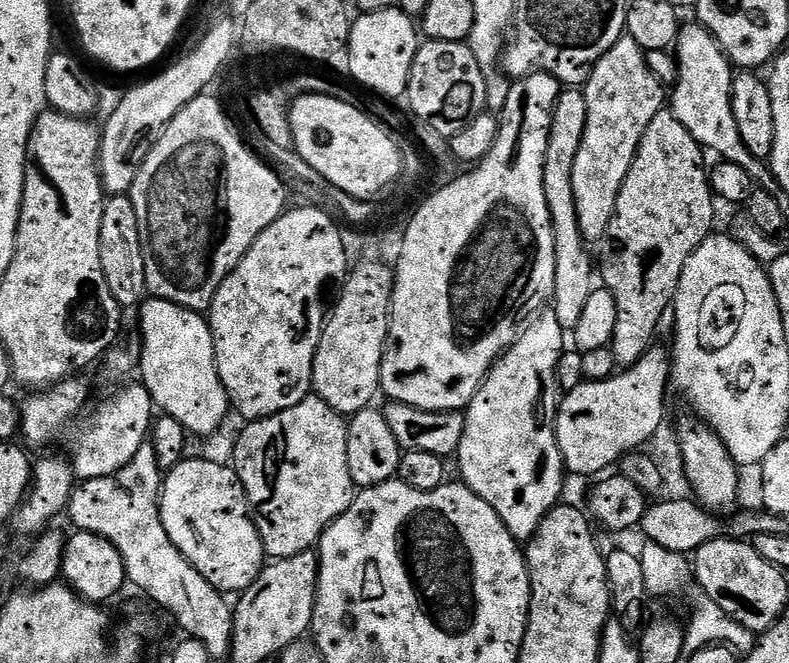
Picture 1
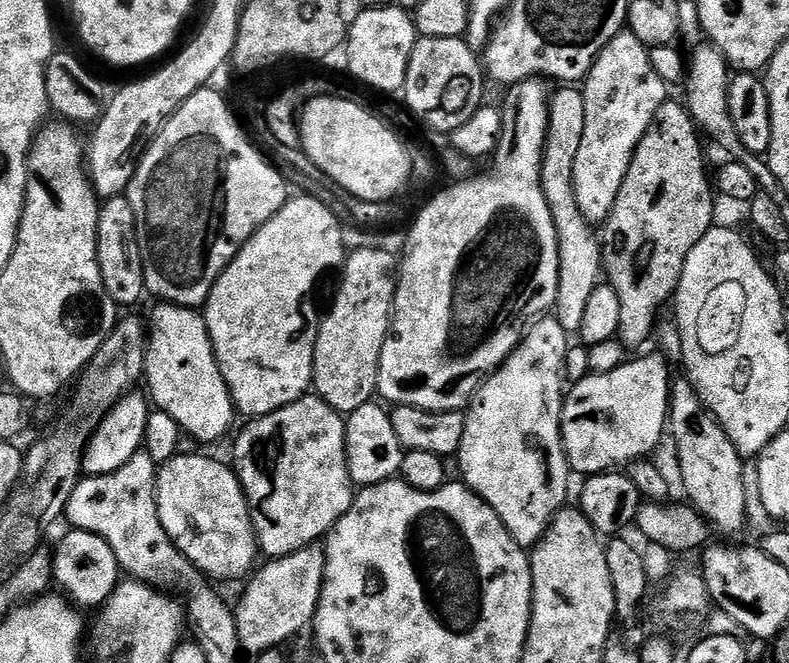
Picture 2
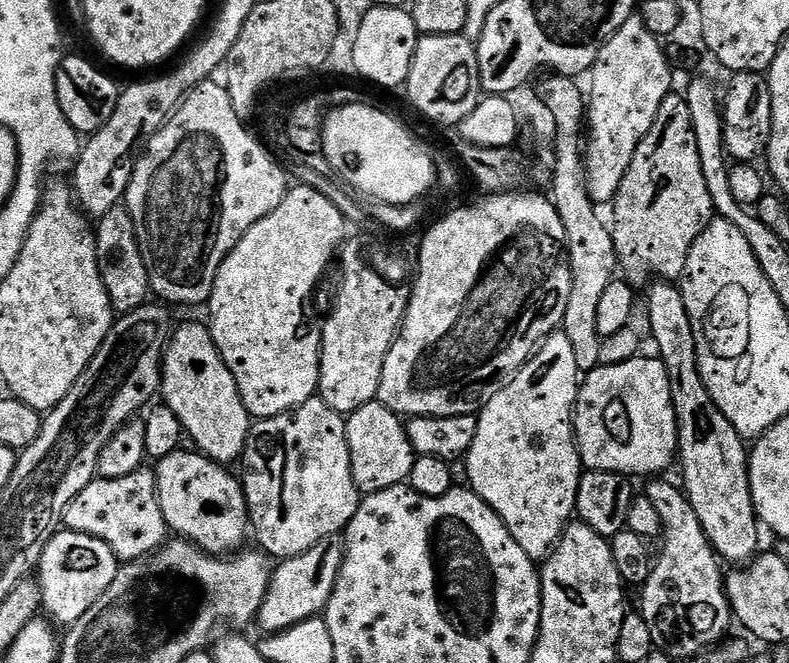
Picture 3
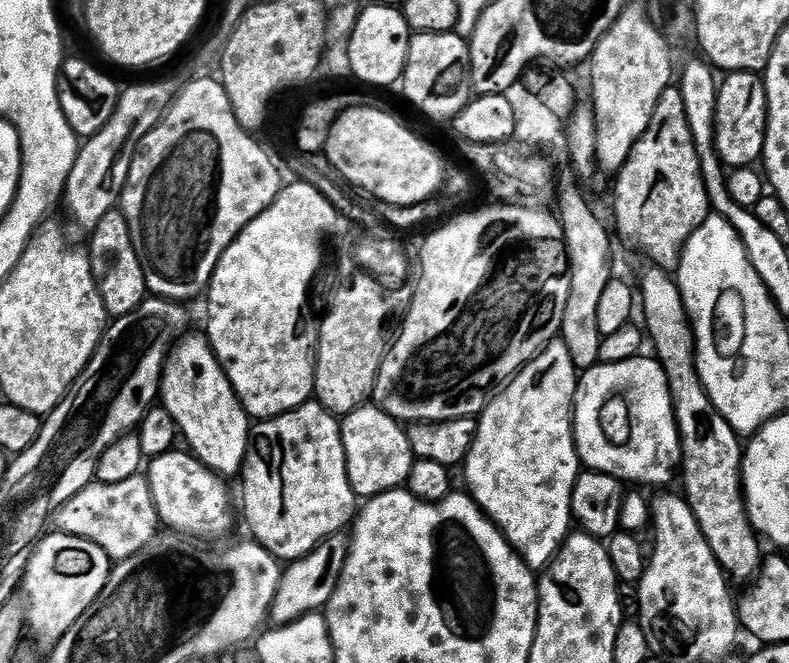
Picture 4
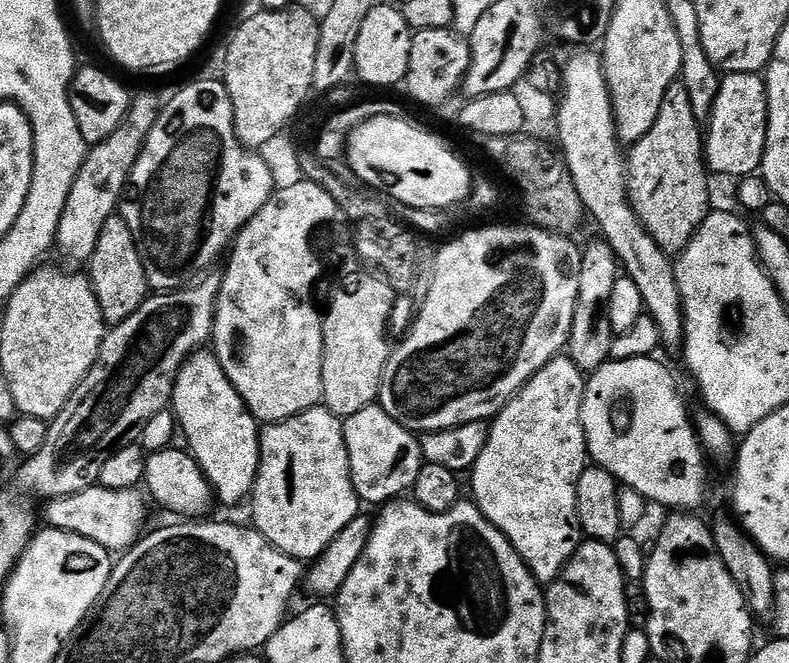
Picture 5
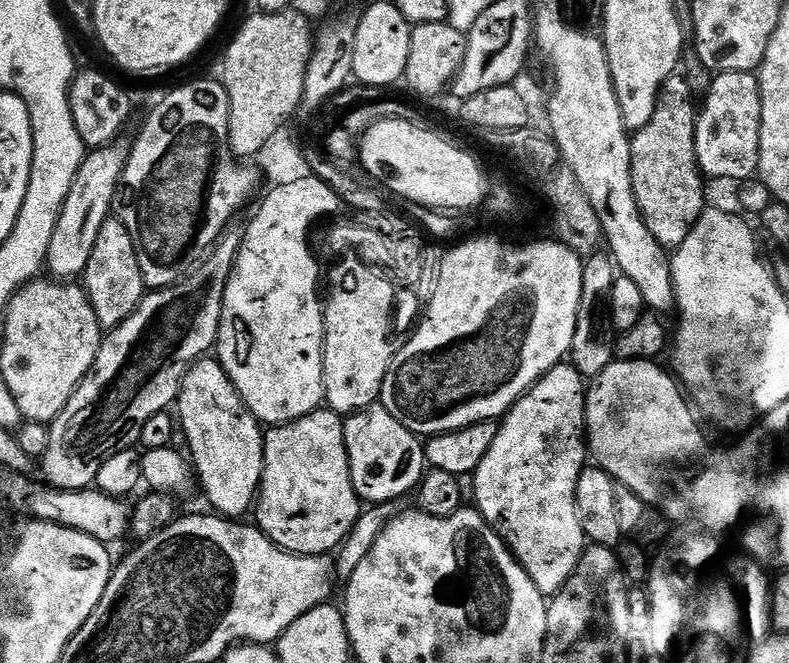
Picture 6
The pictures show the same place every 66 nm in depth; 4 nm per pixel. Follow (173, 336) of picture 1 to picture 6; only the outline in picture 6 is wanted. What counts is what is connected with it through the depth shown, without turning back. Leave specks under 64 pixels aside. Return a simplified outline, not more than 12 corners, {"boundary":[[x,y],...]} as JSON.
{"boundary":[[219,359],[178,397],[211,511],[244,518],[264,477],[262,425]]}

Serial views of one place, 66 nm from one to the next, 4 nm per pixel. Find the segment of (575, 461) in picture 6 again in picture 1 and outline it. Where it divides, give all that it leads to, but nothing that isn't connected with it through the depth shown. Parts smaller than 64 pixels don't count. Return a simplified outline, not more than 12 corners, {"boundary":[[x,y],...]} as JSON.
{"boundary":[[525,323],[464,412],[461,481],[518,542],[561,503],[566,329]]}

